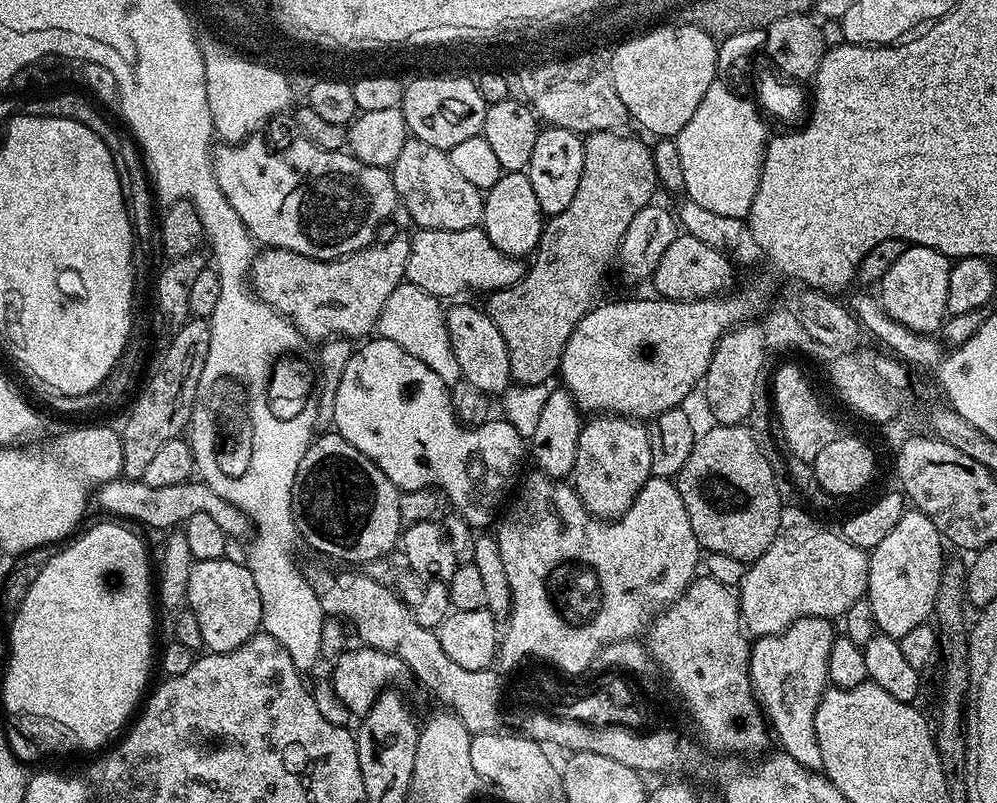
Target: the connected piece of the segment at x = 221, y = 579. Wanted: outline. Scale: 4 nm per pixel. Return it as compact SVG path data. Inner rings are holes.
M221 558L197 560L190 570L187 607L198 618L198 630L202 630L203 647L208 652L229 652L242 646L262 625L262 598L258 598L258 586L247 563Z

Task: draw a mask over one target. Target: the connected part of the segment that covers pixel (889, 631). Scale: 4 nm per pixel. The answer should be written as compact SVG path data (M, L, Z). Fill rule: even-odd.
M908 510L898 522L898 526L894 526L894 530L890 530L890 534L886 534L886 538L882 538L882 542L878 542L878 546L871 549L868 558L866 598L870 602L870 607L874 609L876 627L883 635L898 638L909 630L914 630L914 626L929 623L933 619L938 598L938 582L942 578L946 559L944 548L946 549L945 541L934 526L934 522L930 522L926 514Z

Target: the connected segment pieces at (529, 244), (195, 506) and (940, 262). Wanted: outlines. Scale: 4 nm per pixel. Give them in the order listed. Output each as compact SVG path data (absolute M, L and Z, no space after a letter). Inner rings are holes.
M527 171L505 172L494 182L494 186L487 189L484 198L484 219L482 227L490 242L502 254L524 258L535 253L540 247L540 236L544 233L546 217L538 206L538 197L534 195L534 186L530 186Z
M117 478L109 483L101 485L96 494L101 506L116 515L116 518L130 518L142 520L152 528L164 528L170 530L193 517L194 514L208 513L210 518L222 526L225 536L234 539L250 532L248 517L241 513L236 506L226 502L210 489L208 484L201 480L191 480L186 483L178 483L174 486L152 487L141 480L125 480Z
M921 244L905 247L898 262L890 266L886 278L882 278L878 285L878 299L886 314L890 314L894 322L902 322L902 326L906 326L911 332L939 333L948 316L946 290L950 286L952 265L953 261L949 257L933 248Z

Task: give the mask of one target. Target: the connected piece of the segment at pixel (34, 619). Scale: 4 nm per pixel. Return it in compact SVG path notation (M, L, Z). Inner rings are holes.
M112 522L116 524L96 524L89 532L81 531L67 546L61 547L52 555L50 562L46 562L46 566L42 570L42 574L38 574L38 579L34 581L34 586L30 586L30 594L26 594L26 602L22 602L22 606L11 617L12 620L12 645L8 648L8 669L4 672L4 708L12 715L12 720L16 723L16 728L20 731L20 736L24 740L32 740L33 748L15 749L16 759L21 762L29 762L28 760L44 760L47 756L56 756L59 752L92 752L95 748L100 748L116 731L119 733L133 719L134 713L137 711L138 705L141 703L142 697L145 695L148 684L148 671L151 670L152 664L154 668L154 652L152 656L152 635L156 632L156 612L152 609L152 600L154 604L154 568L148 565L148 552L144 549L144 544L131 532L128 528L123 528L123 523Z

